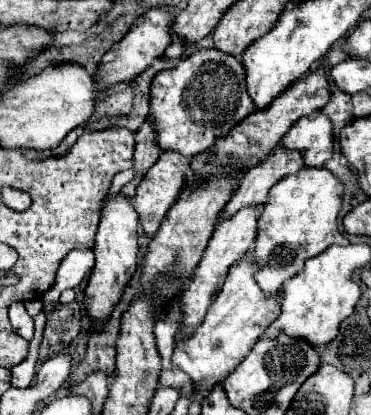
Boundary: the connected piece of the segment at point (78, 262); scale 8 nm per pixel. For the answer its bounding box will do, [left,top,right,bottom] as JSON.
[41,249,95,306]

